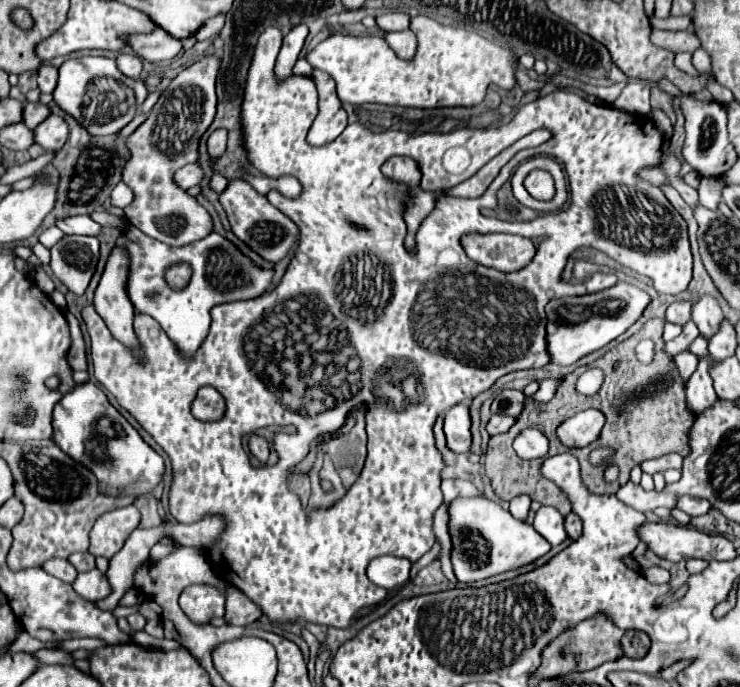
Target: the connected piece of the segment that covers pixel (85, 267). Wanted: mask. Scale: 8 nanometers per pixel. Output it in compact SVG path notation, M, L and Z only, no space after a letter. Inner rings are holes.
M64 236L50 248L50 268L76 296L82 296L90 284L100 258L98 246L98 238L94 236Z

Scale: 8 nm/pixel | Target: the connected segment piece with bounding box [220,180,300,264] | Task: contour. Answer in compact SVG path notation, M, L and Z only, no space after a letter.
M230 180L228 188L220 194L220 202L228 214L228 220L232 224L234 234L244 240L250 248L254 248L260 256L264 256L268 262L280 262L294 242L298 240L298 226L282 214L278 208L274 208L264 194L258 194L248 182L244 180Z

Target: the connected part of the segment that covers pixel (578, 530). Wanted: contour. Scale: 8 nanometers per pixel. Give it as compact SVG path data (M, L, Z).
M570 512L570 514L564 518L564 528L566 528L568 538L572 538L572 540L576 540L576 538L582 534L582 522L580 522L580 518L578 518L574 512Z

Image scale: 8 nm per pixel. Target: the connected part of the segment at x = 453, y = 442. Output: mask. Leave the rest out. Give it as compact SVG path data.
M468 402L456 404L446 412L444 418L444 434L448 448L456 454L470 450L470 416L468 416Z

